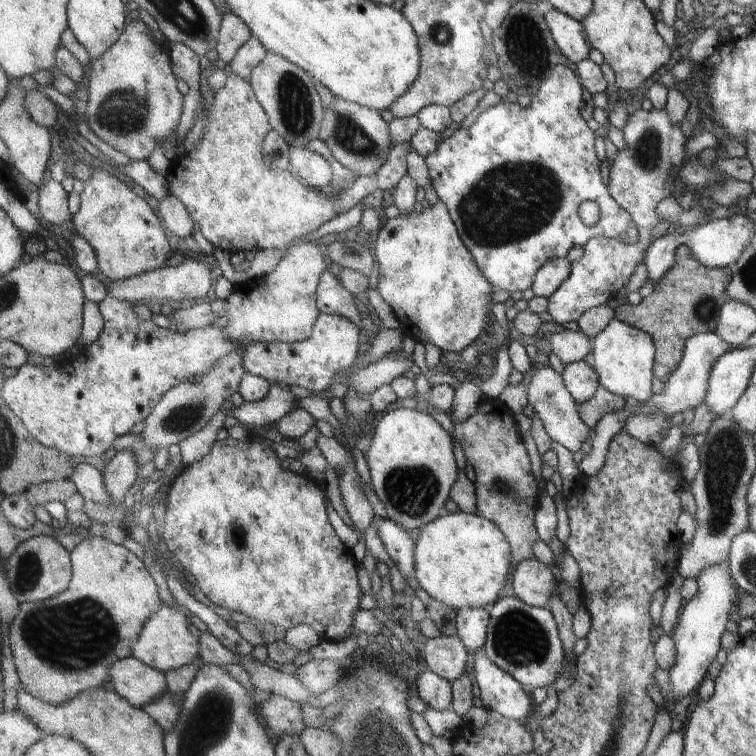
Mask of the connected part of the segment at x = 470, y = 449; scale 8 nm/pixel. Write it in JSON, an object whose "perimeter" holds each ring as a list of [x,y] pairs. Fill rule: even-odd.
{"perimeter":[[[500,399],[486,400],[481,404],[480,410],[467,421],[455,422],[453,436],[465,448],[469,462],[474,466],[477,474],[475,481],[479,496],[479,509],[477,514],[494,521],[506,534],[513,548],[513,570],[508,576],[508,582],[502,590],[502,597],[515,595],[513,576],[518,564],[527,560],[536,559],[535,544],[541,539],[536,528],[538,512],[538,486],[536,474],[532,470],[532,458],[528,448],[524,446],[522,434],[518,430],[514,413]],[[506,488],[530,488],[530,498],[522,500],[518,494],[512,494]]]}

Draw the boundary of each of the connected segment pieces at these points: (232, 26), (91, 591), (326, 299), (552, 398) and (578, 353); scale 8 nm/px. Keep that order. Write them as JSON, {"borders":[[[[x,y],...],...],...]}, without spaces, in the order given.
{"borders":[[[[232,11],[226,12],[224,15],[223,30],[217,51],[224,62],[231,64],[236,60],[240,49],[248,44],[253,32],[240,15]]],[[[87,533],[84,537],[84,542],[81,542],[81,544],[71,552],[71,555],[74,566],[74,578],[70,588],[61,595],[45,601],[22,604],[22,614],[15,617],[14,624],[11,624],[9,634],[15,654],[14,658],[17,669],[20,673],[21,681],[23,682],[23,689],[37,699],[43,700],[45,703],[50,703],[54,706],[66,705],[70,701],[74,701],[75,698],[78,698],[82,693],[86,693],[92,689],[110,686],[112,680],[111,666],[114,665],[115,662],[125,659],[126,657],[135,656],[135,644],[140,640],[144,629],[147,628],[147,622],[151,620],[153,615],[159,613],[160,610],[166,606],[165,600],[161,595],[161,590],[159,589],[158,583],[151,573],[149,566],[126,545],[120,545],[119,543],[112,542],[111,539],[107,539],[106,537],[96,537]]],[[[330,270],[323,274],[319,284],[319,309],[322,313],[352,319],[358,326],[362,324],[362,312],[355,294],[352,294]]],[[[549,362],[537,368],[529,385],[529,408],[537,411],[551,438],[573,453],[582,450],[584,442],[592,440],[592,432],[590,426],[580,418],[580,404],[570,392],[564,377]]],[[[581,328],[577,331],[565,329],[552,336],[552,352],[561,356],[567,365],[582,362],[594,350],[594,339]]]]}

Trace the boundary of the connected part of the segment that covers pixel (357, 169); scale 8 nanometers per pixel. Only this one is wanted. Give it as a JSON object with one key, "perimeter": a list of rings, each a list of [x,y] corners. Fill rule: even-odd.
{"perimeter":[[[337,97],[336,104],[328,107],[321,139],[327,142],[333,155],[346,168],[352,169],[358,177],[374,177],[391,159],[392,142],[390,123],[386,122],[376,109]]]}

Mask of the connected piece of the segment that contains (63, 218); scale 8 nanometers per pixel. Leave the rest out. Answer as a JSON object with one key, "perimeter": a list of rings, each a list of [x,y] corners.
{"perimeter":[[[51,180],[40,188],[39,193],[42,212],[53,225],[60,226],[72,220],[70,193],[64,190],[61,182]]]}

